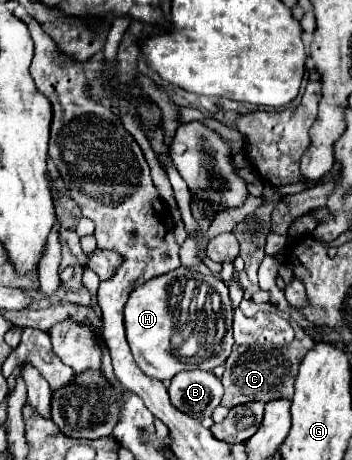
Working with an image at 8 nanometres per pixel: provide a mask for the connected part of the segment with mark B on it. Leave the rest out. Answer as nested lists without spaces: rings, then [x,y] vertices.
[[[201,369],[181,371],[177,373],[177,377],[171,379],[169,395],[171,395],[171,403],[179,411],[195,419],[201,419],[201,417],[209,417],[213,409],[219,405],[223,397],[223,385],[209,371],[201,371]]]

